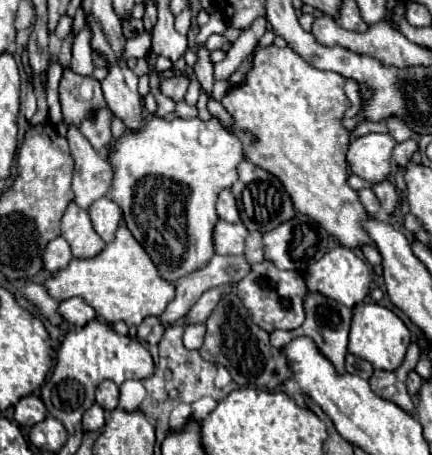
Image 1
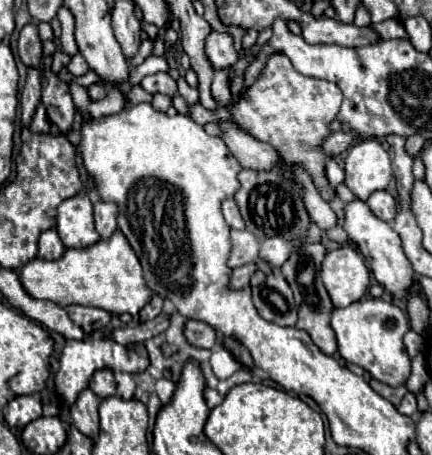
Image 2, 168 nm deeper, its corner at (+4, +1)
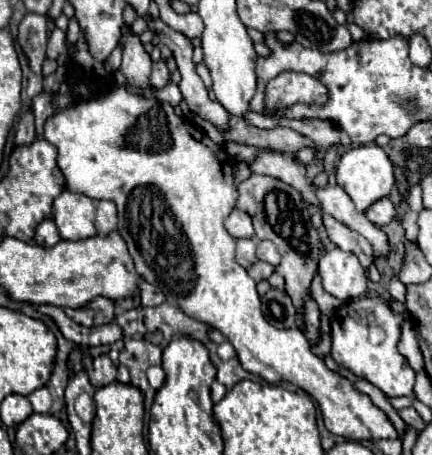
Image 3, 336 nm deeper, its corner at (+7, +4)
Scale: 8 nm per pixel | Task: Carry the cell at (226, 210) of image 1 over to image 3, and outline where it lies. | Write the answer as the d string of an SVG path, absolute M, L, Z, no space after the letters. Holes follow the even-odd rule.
M232 209L232 213L226 217L224 221L226 231L238 239L238 237L254 237L254 229L252 229L252 219L246 211L240 209Z

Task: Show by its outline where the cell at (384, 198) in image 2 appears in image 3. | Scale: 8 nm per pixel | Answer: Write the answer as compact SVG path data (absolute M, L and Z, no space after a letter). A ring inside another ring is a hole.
M388 197L378 199L376 203L372 203L366 209L366 217L376 225L388 225L394 219L394 215L396 215L396 207L392 205L392 201Z

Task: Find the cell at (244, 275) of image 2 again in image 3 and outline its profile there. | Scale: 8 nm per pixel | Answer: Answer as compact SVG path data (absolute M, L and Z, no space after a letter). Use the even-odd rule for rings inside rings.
M258 261L258 263L254 263L254 265L248 269L248 275L250 275L254 281L260 281L260 279L268 279L272 271L274 271L272 265Z

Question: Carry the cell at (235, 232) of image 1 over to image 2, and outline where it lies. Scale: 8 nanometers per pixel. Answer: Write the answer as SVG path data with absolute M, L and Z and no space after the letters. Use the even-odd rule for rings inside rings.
M231 230L231 240L233 240L233 250L229 258L231 268L239 268L247 262L255 262L259 254L259 240L255 234L247 230Z

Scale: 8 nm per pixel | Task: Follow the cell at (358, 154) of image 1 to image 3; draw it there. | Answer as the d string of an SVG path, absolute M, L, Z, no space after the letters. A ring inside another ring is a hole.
M358 145L358 147L348 149L336 167L336 181L352 197L358 211L366 211L376 199L388 197L388 193L392 191L396 183L392 163L386 151L378 145Z

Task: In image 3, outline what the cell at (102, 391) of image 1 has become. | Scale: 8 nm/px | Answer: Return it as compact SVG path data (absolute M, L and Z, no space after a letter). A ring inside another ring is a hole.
M98 355L98 357L94 357L94 363L92 363L92 369L88 371L88 375L90 375L90 383L96 389L106 387L116 381L116 365L112 365L108 355Z

